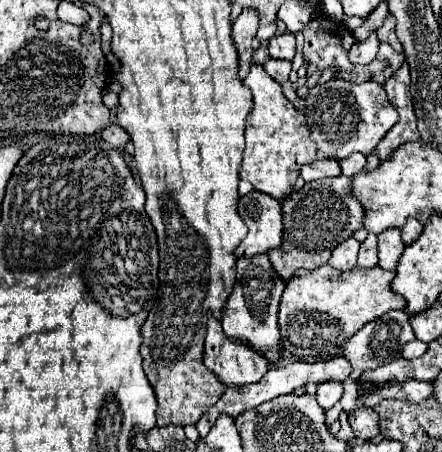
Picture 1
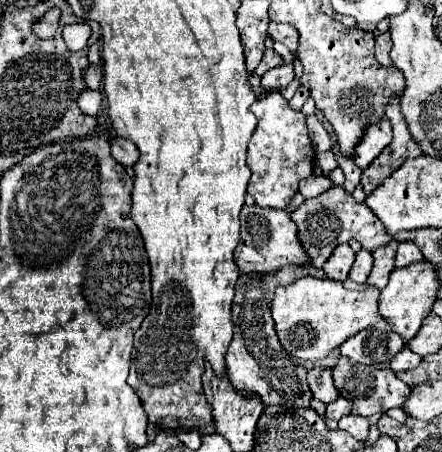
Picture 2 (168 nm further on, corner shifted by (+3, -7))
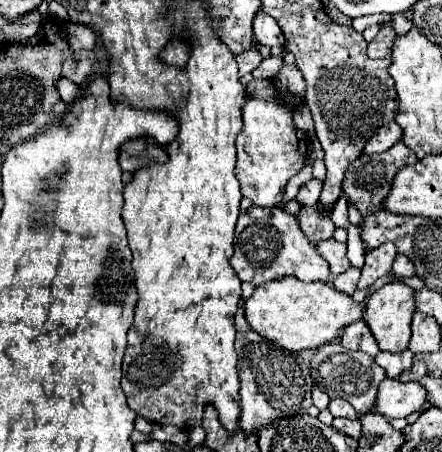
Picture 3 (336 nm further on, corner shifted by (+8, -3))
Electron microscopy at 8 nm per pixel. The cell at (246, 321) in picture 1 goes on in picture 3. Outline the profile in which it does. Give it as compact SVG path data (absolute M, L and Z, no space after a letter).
M242 283L242 299L236 313L236 355L238 355L238 377L240 377L240 427L250 433L262 425L268 425L276 419L300 415L310 405L312 391L312 375L308 363L292 351L284 351L274 343L268 343L262 335L256 335L248 329L248 321L244 319L244 303L248 295L252 295L254 287L250 283Z

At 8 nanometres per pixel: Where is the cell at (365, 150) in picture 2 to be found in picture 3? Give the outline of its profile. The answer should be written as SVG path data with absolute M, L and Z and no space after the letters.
M392 121L384 127L380 127L376 131L376 135L366 143L364 153L372 155L372 153L384 153L386 149L390 149L394 143L398 143L402 139L402 129Z

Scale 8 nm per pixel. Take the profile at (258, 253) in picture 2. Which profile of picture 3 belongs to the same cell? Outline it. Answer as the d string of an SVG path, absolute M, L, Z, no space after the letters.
M256 207L240 211L236 237L234 237L234 255L230 259L240 281L260 285L272 279L294 275L302 281L328 281L330 269L328 263L320 257L318 249L306 239L294 215L288 215L280 207Z

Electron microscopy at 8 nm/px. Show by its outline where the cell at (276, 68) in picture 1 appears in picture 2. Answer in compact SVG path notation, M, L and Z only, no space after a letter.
M279 65L275 69L269 69L261 77L261 85L267 91L279 89L279 87L287 87L291 81L293 81L293 65Z

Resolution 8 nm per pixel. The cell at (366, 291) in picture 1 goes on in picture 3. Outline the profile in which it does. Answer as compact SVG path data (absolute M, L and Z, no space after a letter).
M292 277L264 283L246 299L246 319L250 327L288 351L304 351L332 343L342 335L344 327L362 319L364 309L366 303L356 303L350 295L330 289L326 283L304 283Z

